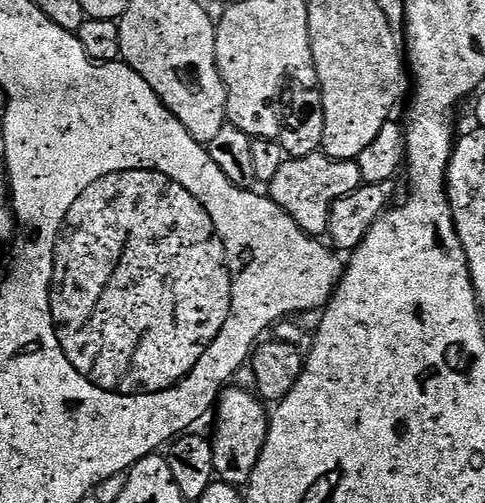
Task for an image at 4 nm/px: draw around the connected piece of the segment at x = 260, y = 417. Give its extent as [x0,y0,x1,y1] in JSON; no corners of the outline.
[209,388,269,487]

